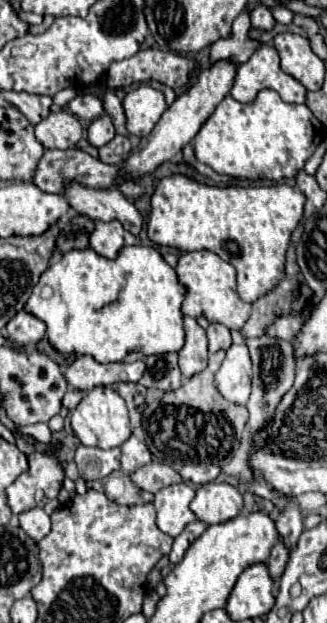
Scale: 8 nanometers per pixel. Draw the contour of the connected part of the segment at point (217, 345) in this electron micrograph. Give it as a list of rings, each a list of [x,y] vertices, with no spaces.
[[[211,323],[207,327],[207,339],[209,339],[209,351],[215,353],[219,349],[227,349],[231,345],[231,335],[229,329],[221,323]]]

